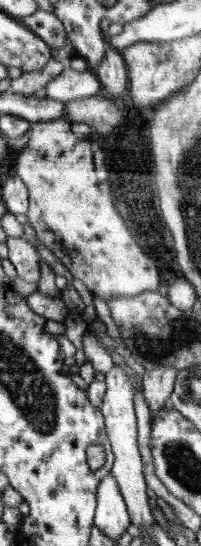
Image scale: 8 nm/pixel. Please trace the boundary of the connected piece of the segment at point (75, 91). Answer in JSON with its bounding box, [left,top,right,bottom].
[45,68,101,103]

